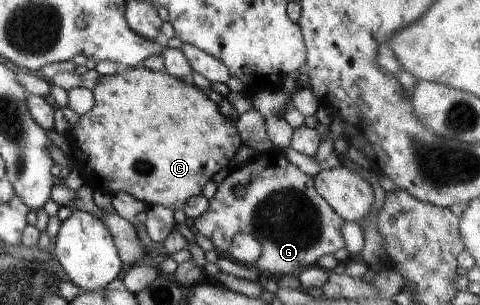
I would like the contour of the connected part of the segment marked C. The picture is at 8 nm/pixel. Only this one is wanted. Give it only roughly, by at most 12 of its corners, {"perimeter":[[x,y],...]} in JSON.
{"perimeter":[[167,72],[102,75],[66,134],[85,184],[181,210],[243,144]]}

